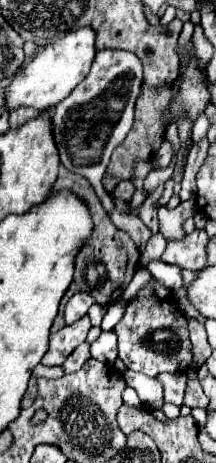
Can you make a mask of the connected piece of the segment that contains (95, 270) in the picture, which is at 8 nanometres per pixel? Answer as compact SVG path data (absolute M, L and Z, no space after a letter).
M60 167L60 175L56 179L54 189L56 191L60 191L60 189L62 191L72 191L74 195L78 195L88 205L92 221L94 221L94 229L92 229L90 241L86 241L86 245L76 255L74 281L68 287L66 295L64 295L64 301L68 301L78 291L90 291L100 305L104 305L104 303L108 305L108 303L118 301L120 293L126 289L126 285L130 283L134 271L138 269L138 259L140 259L138 247L134 245L134 241L124 231L120 231L120 229L116 229L112 225L112 221L108 219L104 207L100 205L94 189L88 185L88 181L84 181L84 177L76 177L76 173L70 173L68 169Z

